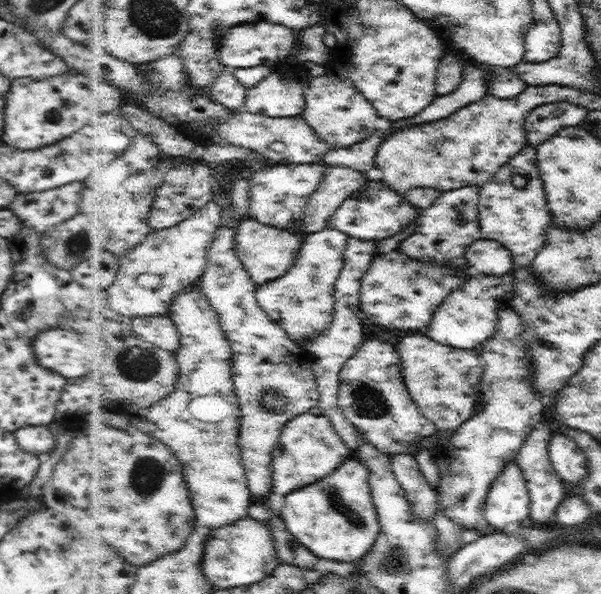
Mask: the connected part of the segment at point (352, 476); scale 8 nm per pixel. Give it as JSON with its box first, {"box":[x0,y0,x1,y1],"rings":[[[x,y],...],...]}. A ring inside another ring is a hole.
{"box":[282,458,382,562],"rings":[[[351,458],[332,475],[294,491],[294,495],[288,497],[282,517],[290,523],[290,531],[320,557],[347,562],[362,560],[377,545],[382,533],[370,466]]]}

